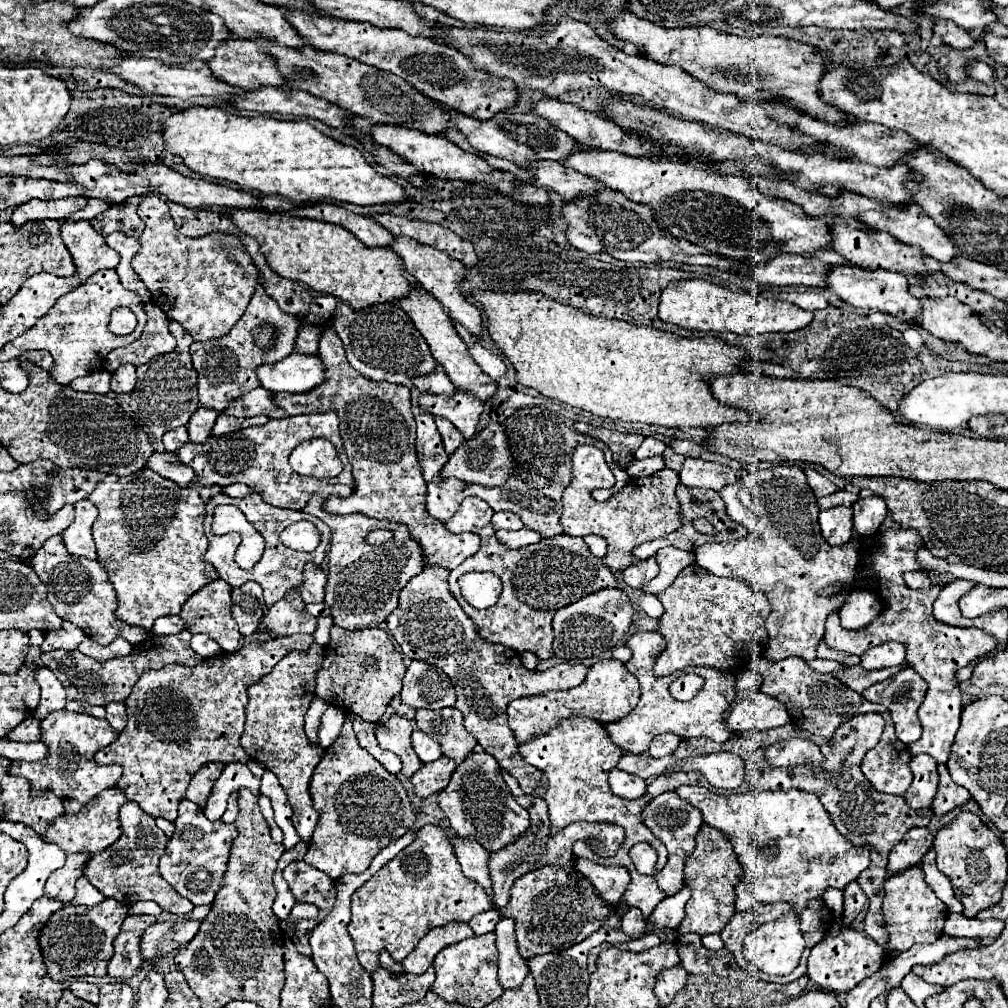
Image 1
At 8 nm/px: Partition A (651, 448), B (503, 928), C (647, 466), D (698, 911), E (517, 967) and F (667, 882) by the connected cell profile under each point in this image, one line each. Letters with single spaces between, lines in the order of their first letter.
A
B E
C
D
F

